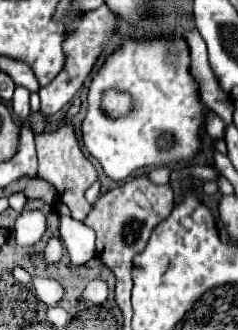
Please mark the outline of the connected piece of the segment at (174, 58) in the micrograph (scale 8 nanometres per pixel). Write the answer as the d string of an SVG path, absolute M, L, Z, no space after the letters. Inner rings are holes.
M128 39L122 43L122 47L106 59L106 63L94 73L94 79L90 83L88 93L88 115L82 121L82 133L84 133L84 147L90 151L92 157L96 157L106 171L106 175L114 181L124 181L132 171L144 167L144 165L174 165L188 161L196 155L200 147L200 127L204 125L204 103L198 97L198 83L190 75L188 69L188 45L180 39L152 39L152 41L134 41ZM108 89L120 89L132 97L132 111L116 117L114 121L108 121L100 101ZM170 135L172 145L160 147L158 139Z

